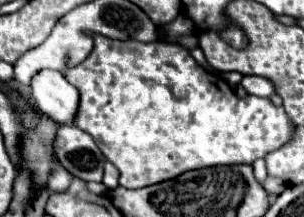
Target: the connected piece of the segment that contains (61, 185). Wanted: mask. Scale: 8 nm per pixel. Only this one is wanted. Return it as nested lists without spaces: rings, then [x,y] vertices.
[[[53,167],[53,173],[49,177],[49,191],[57,191],[57,193],[65,193],[71,185],[73,177],[63,169],[63,167]]]

